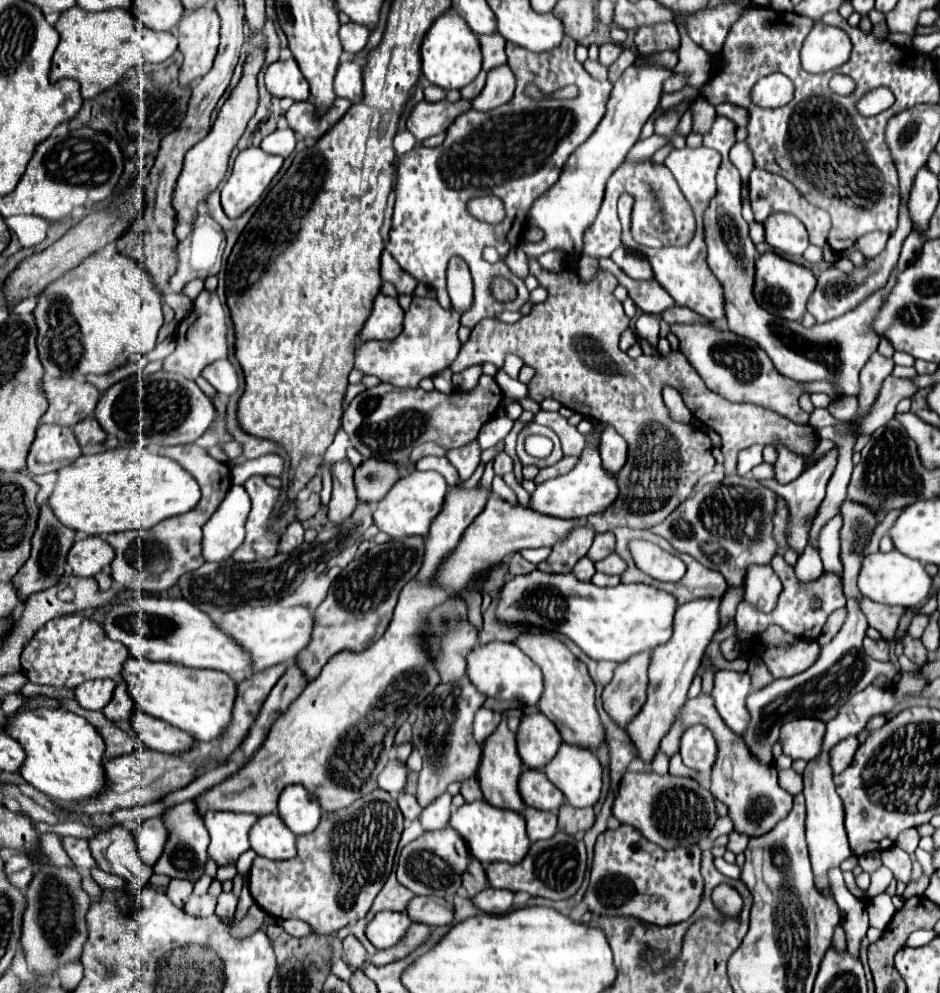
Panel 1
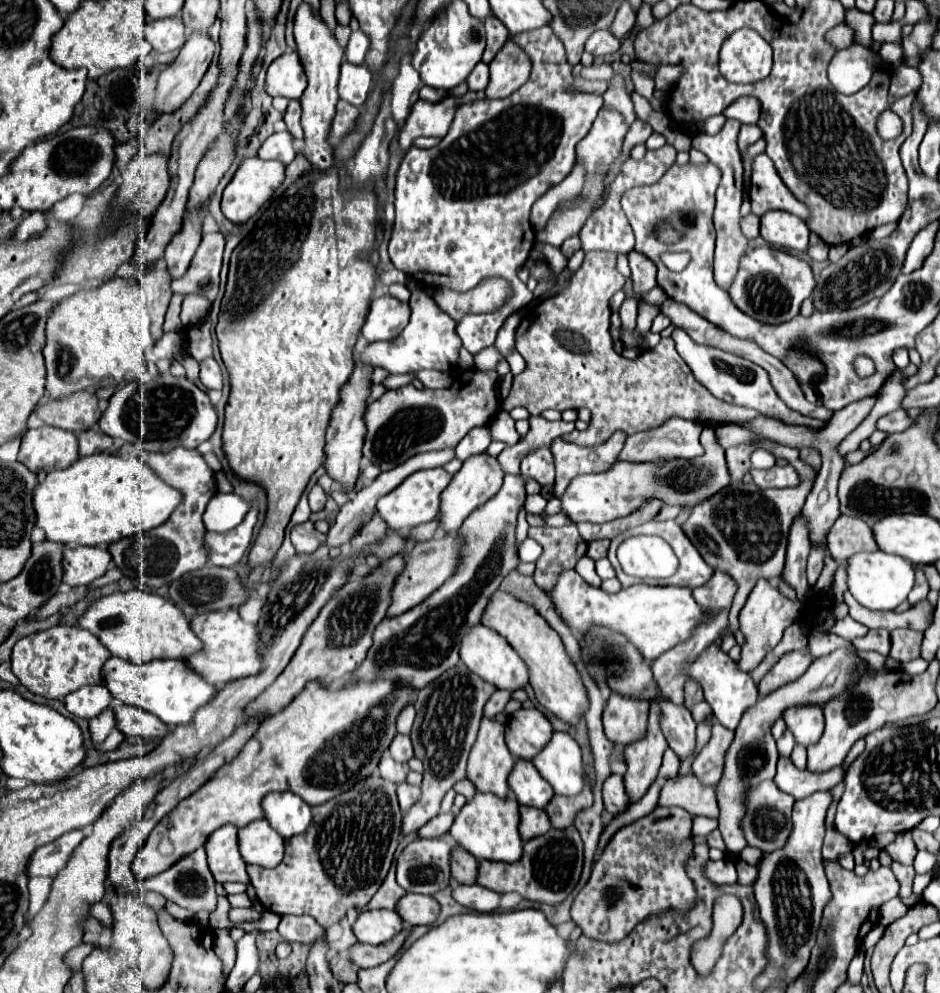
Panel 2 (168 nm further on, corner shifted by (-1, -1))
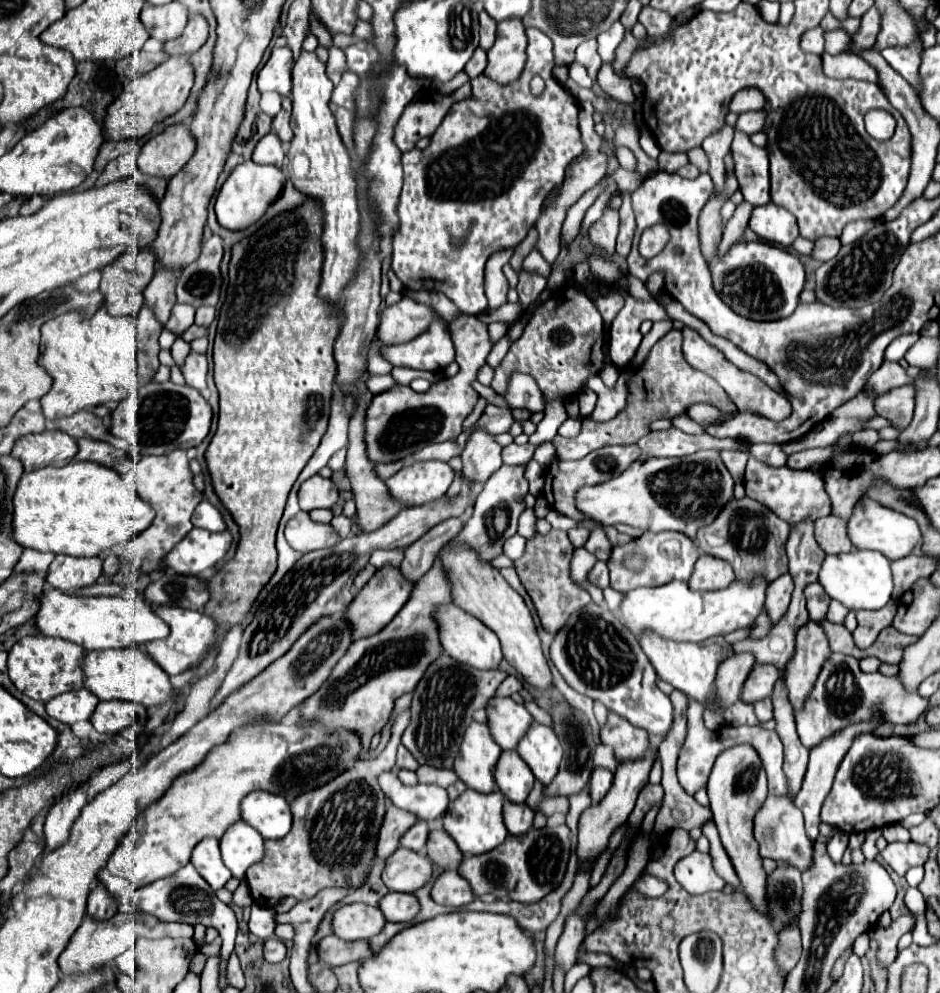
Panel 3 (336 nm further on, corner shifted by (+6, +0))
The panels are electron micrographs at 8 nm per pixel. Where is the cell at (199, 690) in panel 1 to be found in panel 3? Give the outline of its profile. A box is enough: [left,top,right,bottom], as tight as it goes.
[83,645,173,707]

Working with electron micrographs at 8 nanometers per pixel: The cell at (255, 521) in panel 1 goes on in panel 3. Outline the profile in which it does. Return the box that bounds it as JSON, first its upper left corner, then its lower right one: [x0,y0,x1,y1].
[165,527,231,575]

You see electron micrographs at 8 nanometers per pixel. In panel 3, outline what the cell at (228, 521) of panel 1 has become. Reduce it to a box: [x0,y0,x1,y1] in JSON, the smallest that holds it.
[193,501,225,531]

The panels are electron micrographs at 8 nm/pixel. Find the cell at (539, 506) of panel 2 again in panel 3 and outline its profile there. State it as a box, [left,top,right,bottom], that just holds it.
[519,509,537,539]

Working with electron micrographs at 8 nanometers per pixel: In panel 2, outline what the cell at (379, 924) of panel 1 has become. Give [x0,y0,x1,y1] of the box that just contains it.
[352,910,402,944]

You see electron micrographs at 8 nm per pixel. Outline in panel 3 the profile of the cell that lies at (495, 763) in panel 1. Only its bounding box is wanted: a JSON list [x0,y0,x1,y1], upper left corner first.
[453,723,501,793]

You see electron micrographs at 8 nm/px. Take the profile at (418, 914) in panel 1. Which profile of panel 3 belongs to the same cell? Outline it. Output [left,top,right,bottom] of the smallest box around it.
[379,893,419,923]

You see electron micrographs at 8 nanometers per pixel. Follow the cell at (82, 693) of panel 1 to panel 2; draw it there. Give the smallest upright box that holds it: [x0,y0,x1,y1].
[64,684,112,720]

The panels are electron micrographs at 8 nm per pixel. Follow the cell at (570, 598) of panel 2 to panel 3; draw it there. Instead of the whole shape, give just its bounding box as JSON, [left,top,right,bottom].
[621,575,769,641]

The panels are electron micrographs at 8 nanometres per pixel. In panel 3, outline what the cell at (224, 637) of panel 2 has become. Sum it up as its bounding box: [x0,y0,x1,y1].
[141,605,217,675]

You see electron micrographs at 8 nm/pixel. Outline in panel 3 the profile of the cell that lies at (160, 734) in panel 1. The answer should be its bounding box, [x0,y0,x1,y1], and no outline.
[91,701,147,733]

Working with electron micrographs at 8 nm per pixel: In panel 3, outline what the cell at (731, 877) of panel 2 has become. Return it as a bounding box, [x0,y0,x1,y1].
[675,851,725,895]

